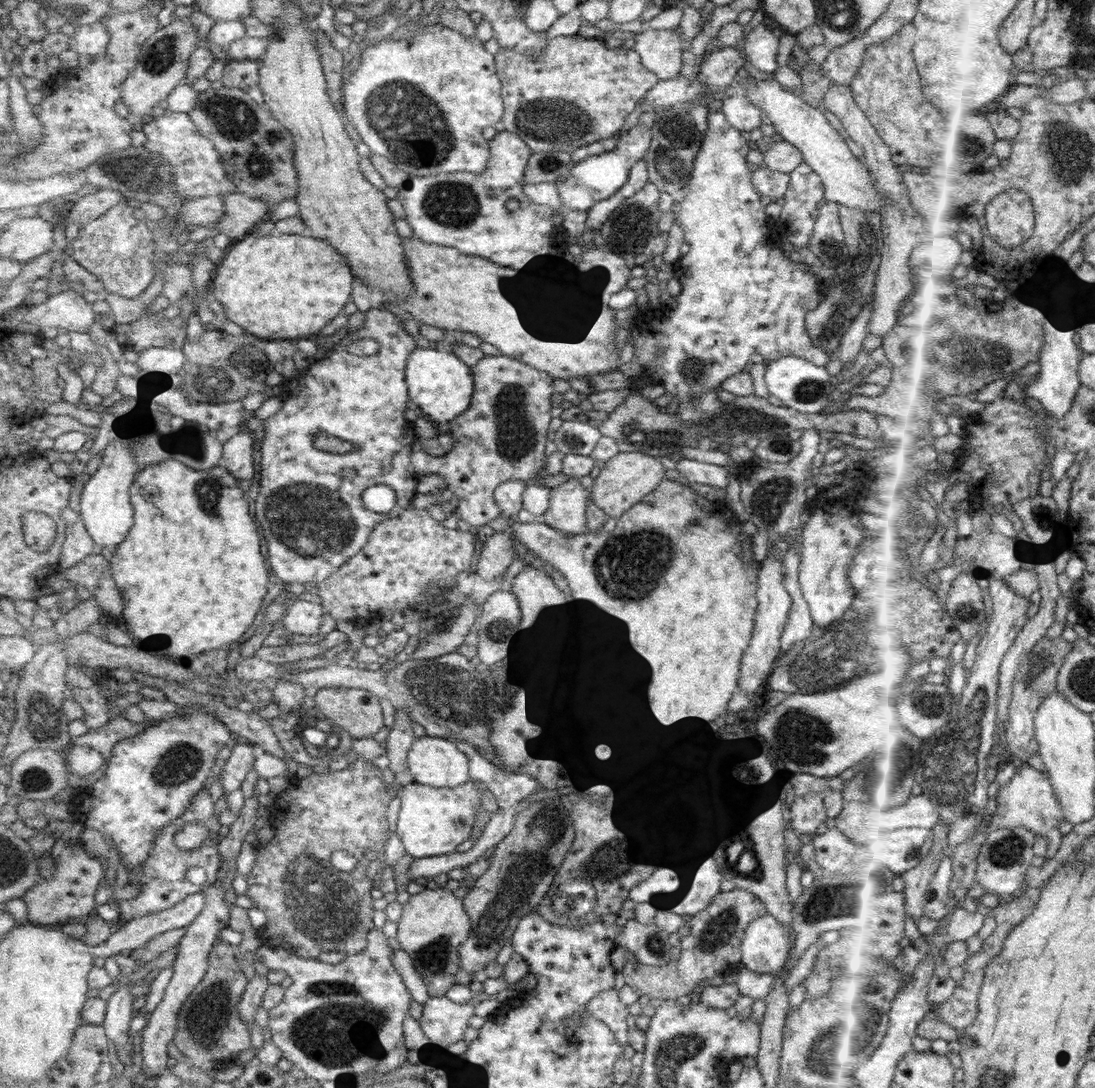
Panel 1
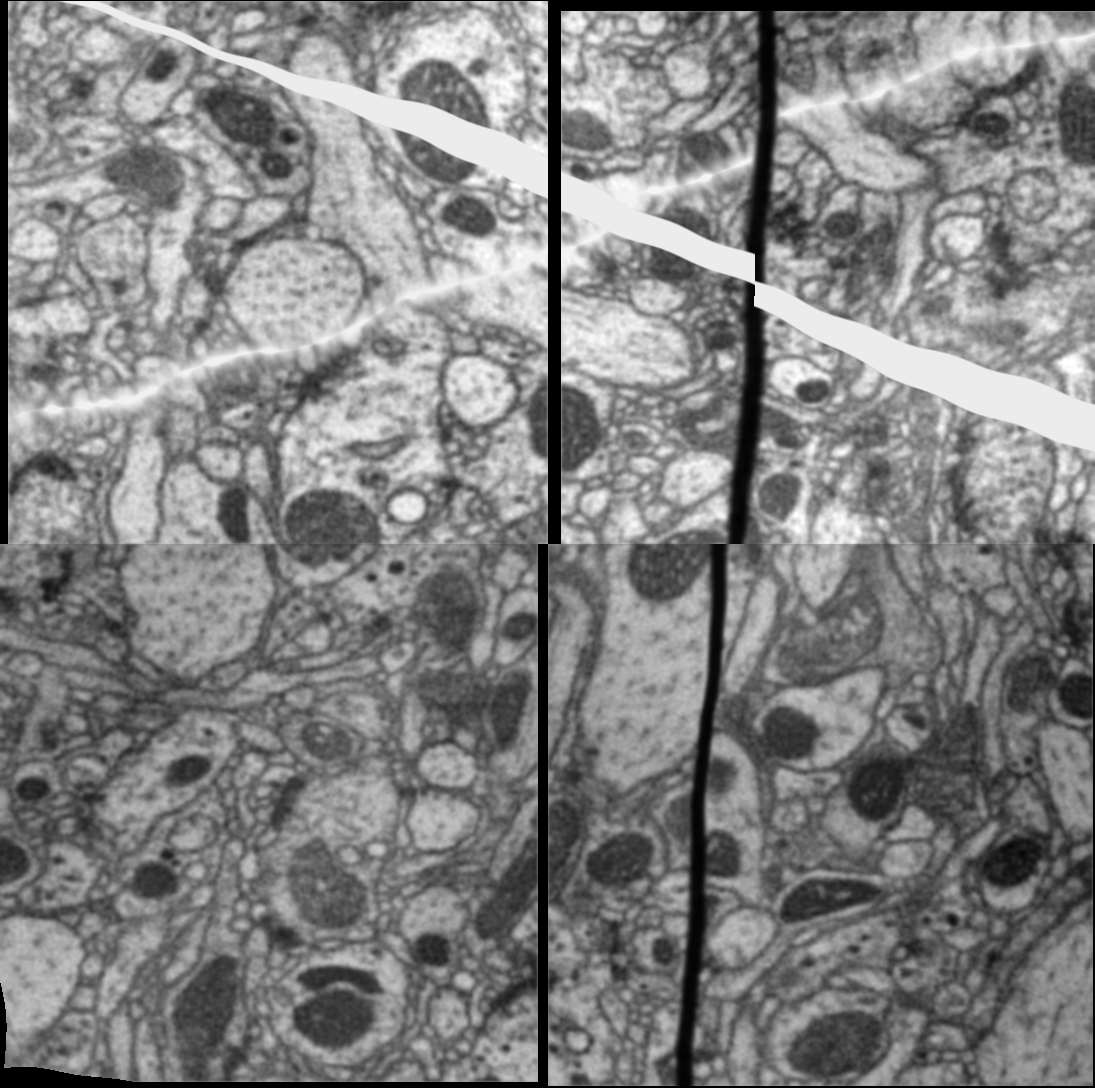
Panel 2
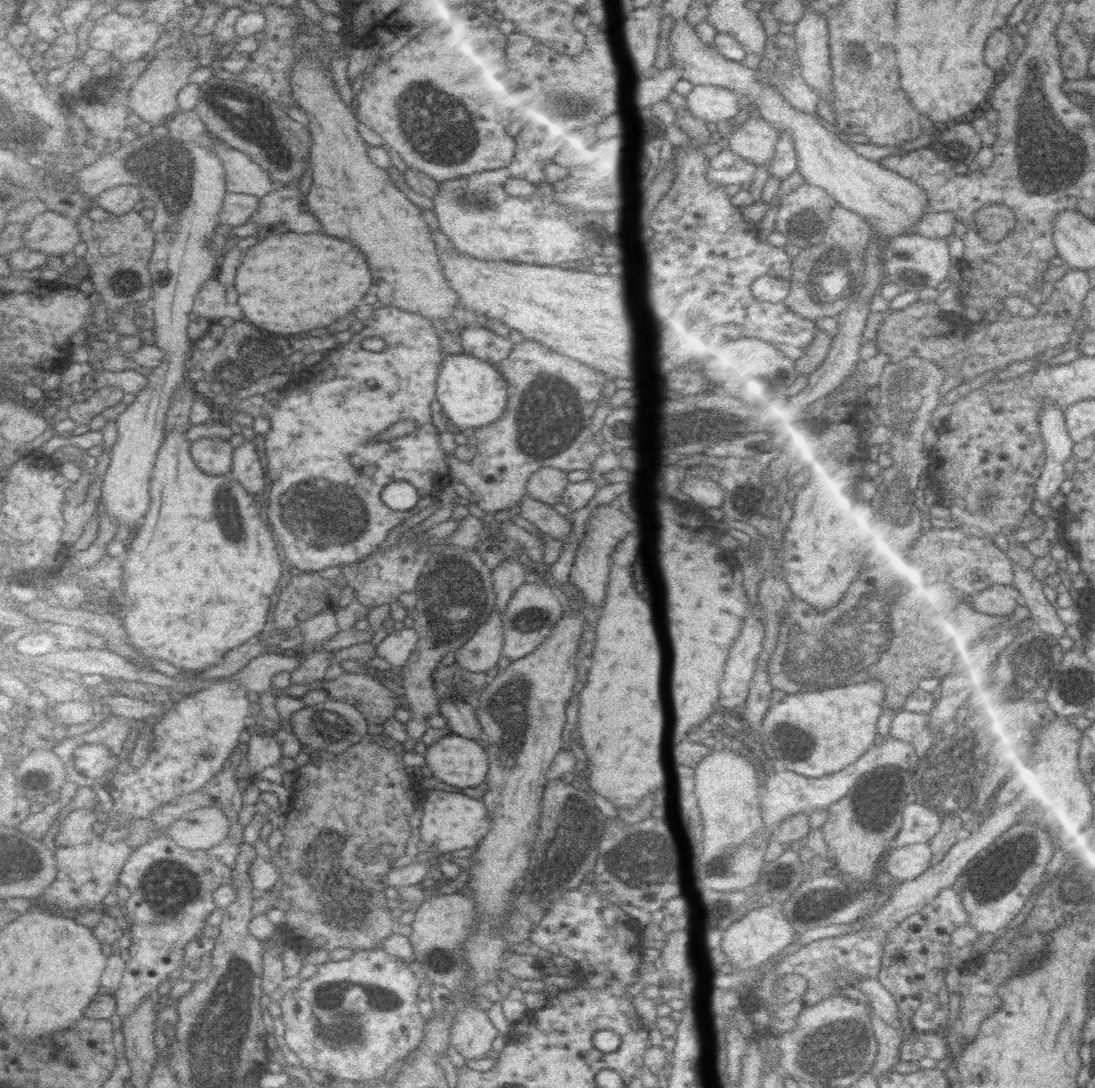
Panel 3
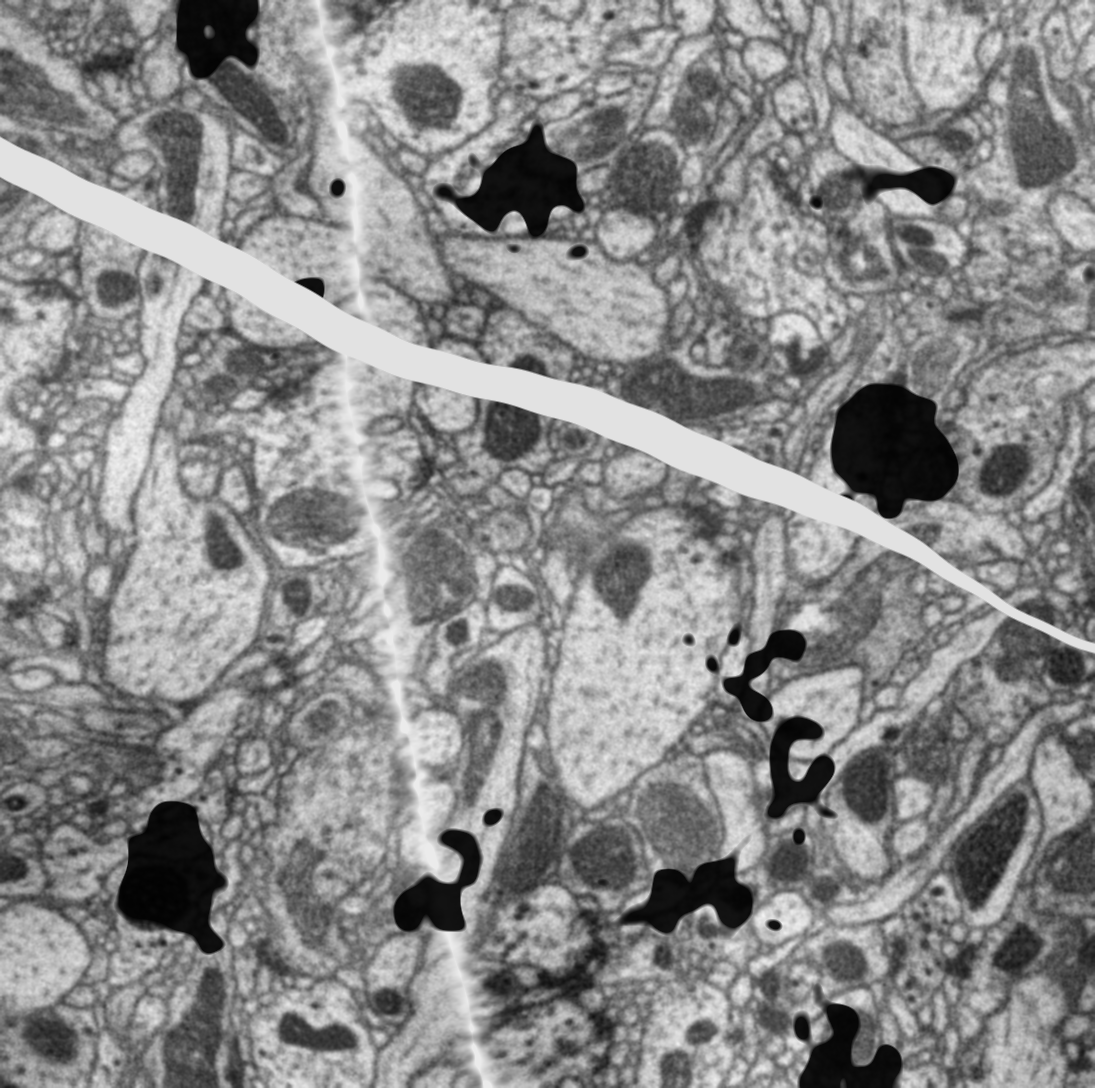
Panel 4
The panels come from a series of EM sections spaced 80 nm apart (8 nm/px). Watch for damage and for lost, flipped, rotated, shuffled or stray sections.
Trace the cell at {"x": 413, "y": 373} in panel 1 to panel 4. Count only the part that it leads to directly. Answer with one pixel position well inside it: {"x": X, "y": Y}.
{"x": 448, "y": 403}

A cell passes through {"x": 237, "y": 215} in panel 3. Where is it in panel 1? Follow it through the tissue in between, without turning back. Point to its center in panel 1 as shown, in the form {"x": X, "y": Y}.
{"x": 201, "y": 213}

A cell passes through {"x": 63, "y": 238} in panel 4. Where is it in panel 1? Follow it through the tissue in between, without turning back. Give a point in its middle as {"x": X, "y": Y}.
{"x": 25, "y": 240}

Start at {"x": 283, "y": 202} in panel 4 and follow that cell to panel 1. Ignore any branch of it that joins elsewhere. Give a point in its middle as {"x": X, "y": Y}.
{"x": 242, "y": 214}

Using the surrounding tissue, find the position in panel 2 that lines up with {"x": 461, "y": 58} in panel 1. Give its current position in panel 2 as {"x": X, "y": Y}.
{"x": 492, "y": 44}

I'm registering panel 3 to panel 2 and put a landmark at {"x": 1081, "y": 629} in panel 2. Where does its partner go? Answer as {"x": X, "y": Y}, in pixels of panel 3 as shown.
{"x": 1083, "y": 619}

